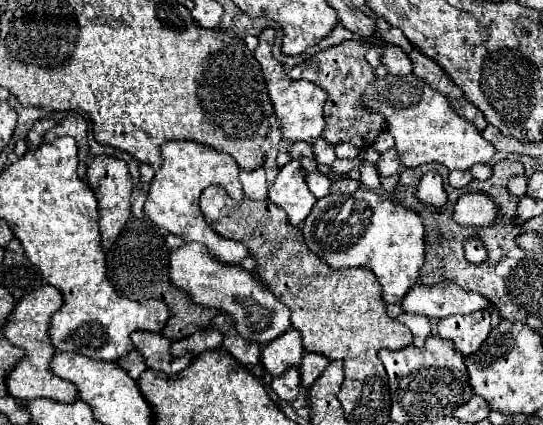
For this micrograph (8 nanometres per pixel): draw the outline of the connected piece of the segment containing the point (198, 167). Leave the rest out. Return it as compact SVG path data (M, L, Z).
M164 142L160 152L164 158L164 164L156 172L154 180L150 182L148 198L144 204L146 216L156 226L166 228L170 234L182 238L184 242L204 244L210 250L212 258L216 258L220 262L238 264L242 258L246 258L248 256L246 246L240 246L234 240L226 240L226 238L214 234L212 226L208 226L206 218L202 218L202 214L198 210L198 198L200 198L202 190L210 184L220 184L228 192L228 196L232 196L236 200L244 198L242 184L239 180L239 166L234 158L224 152L216 152L214 148L200 146L196 142Z

